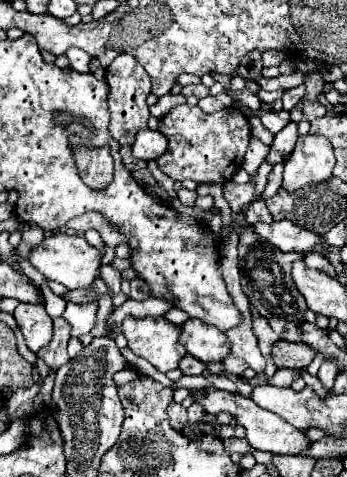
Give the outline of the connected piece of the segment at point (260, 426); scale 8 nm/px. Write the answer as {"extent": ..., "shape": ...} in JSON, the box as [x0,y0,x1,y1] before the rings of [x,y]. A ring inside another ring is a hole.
{"extent":[193,388,311,456],"shape":[[[207,388],[207,396],[203,398],[197,398],[193,396],[195,402],[201,402],[205,412],[209,414],[219,414],[219,412],[229,412],[241,426],[245,426],[247,430],[247,438],[249,438],[249,444],[253,450],[265,450],[265,452],[271,452],[271,454],[289,454],[289,456],[299,456],[305,452],[305,448],[309,448],[311,440],[307,438],[305,432],[293,428],[291,424],[285,424],[285,420],[281,420],[277,414],[265,410],[265,408],[259,408],[257,404],[253,404],[253,400],[249,398],[243,398],[243,396],[235,396],[235,394],[229,394],[229,392],[223,392],[223,390],[215,390],[215,388]]]}

